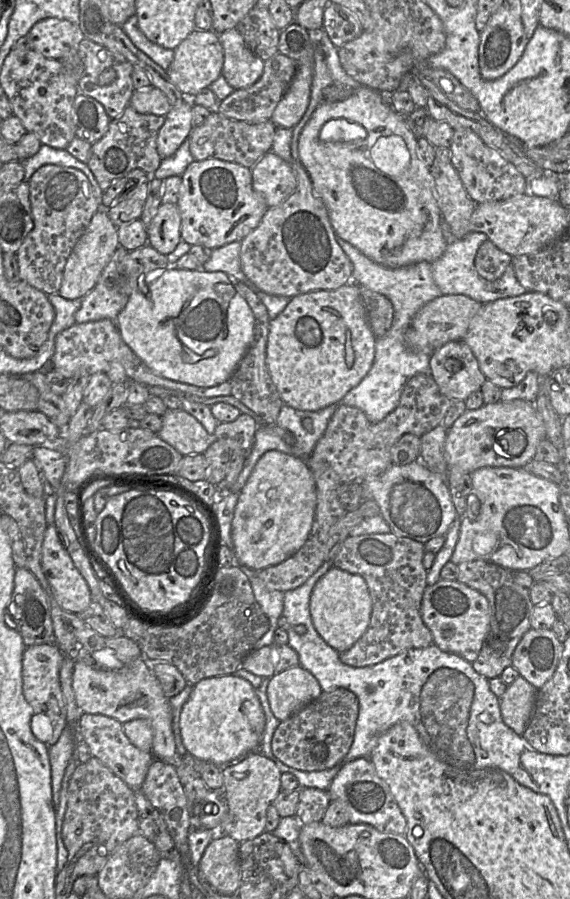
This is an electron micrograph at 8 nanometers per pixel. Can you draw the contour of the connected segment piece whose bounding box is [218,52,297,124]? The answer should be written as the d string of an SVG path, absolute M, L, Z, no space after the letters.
M280 52L264 63L264 71L259 80L252 86L235 90L225 98L218 106L218 112L223 116L244 121L251 124L259 124L271 120L274 110L292 82L297 69L297 61Z

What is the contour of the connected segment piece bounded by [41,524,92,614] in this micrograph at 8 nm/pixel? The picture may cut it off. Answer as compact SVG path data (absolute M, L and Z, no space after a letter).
M50 524L42 544L42 570L53 597L65 611L80 614L92 602L88 583L63 546L55 524Z

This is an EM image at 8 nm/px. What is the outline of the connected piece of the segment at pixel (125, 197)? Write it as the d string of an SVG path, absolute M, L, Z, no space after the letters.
M149 178L139 181L135 187L126 191L110 206L107 214L112 223L119 227L124 223L139 219L148 197Z

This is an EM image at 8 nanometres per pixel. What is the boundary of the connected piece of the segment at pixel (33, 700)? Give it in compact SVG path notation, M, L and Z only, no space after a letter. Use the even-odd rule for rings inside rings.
M54 642L29 646L26 647L23 652L23 695L33 708L34 714L45 714L50 719L53 733L50 740L46 743L48 746L51 746L58 741L62 731L67 726L66 704L59 680L59 671L63 657L64 654Z

